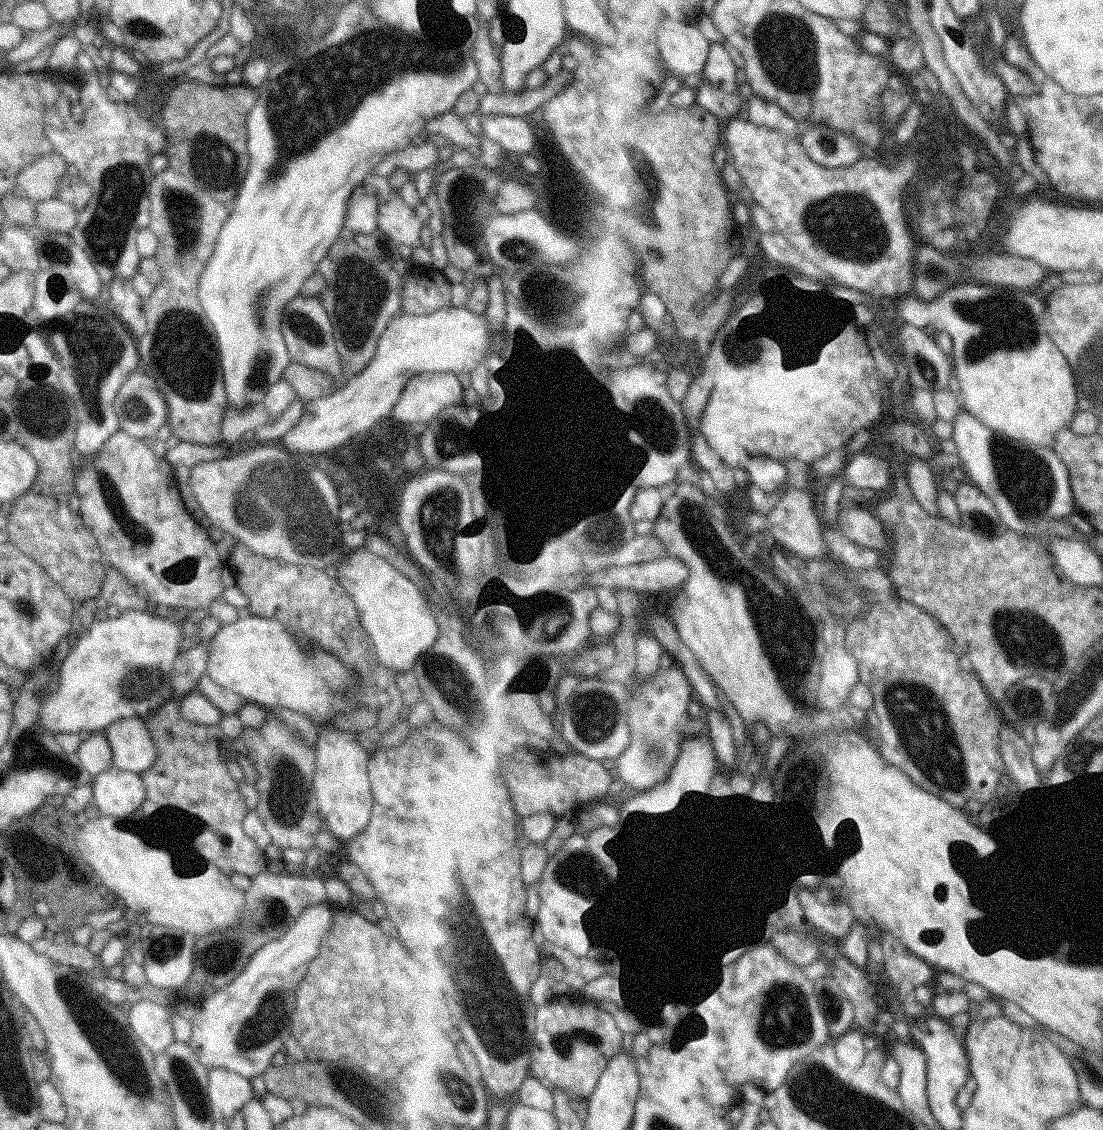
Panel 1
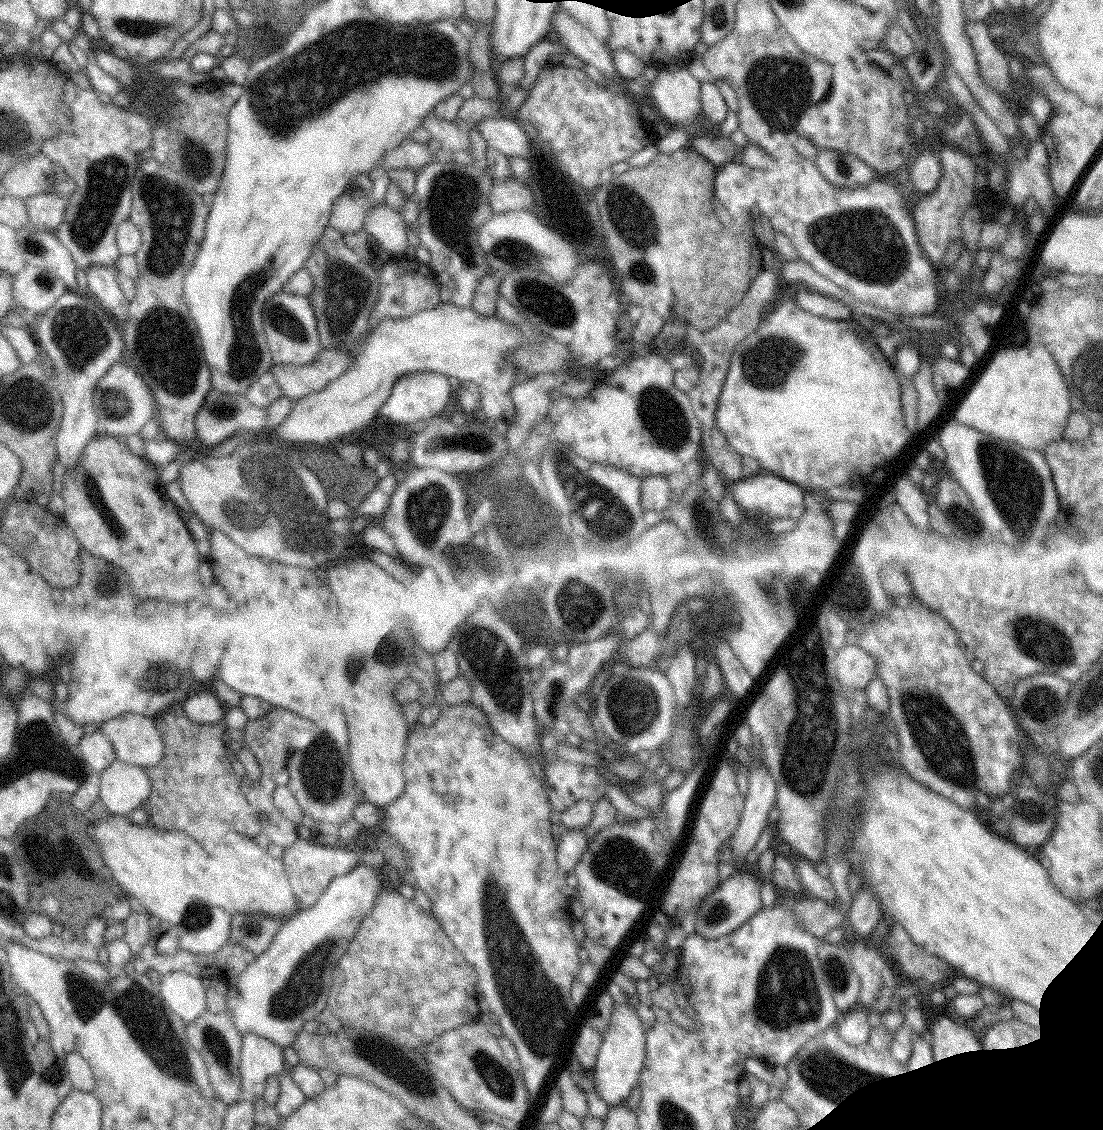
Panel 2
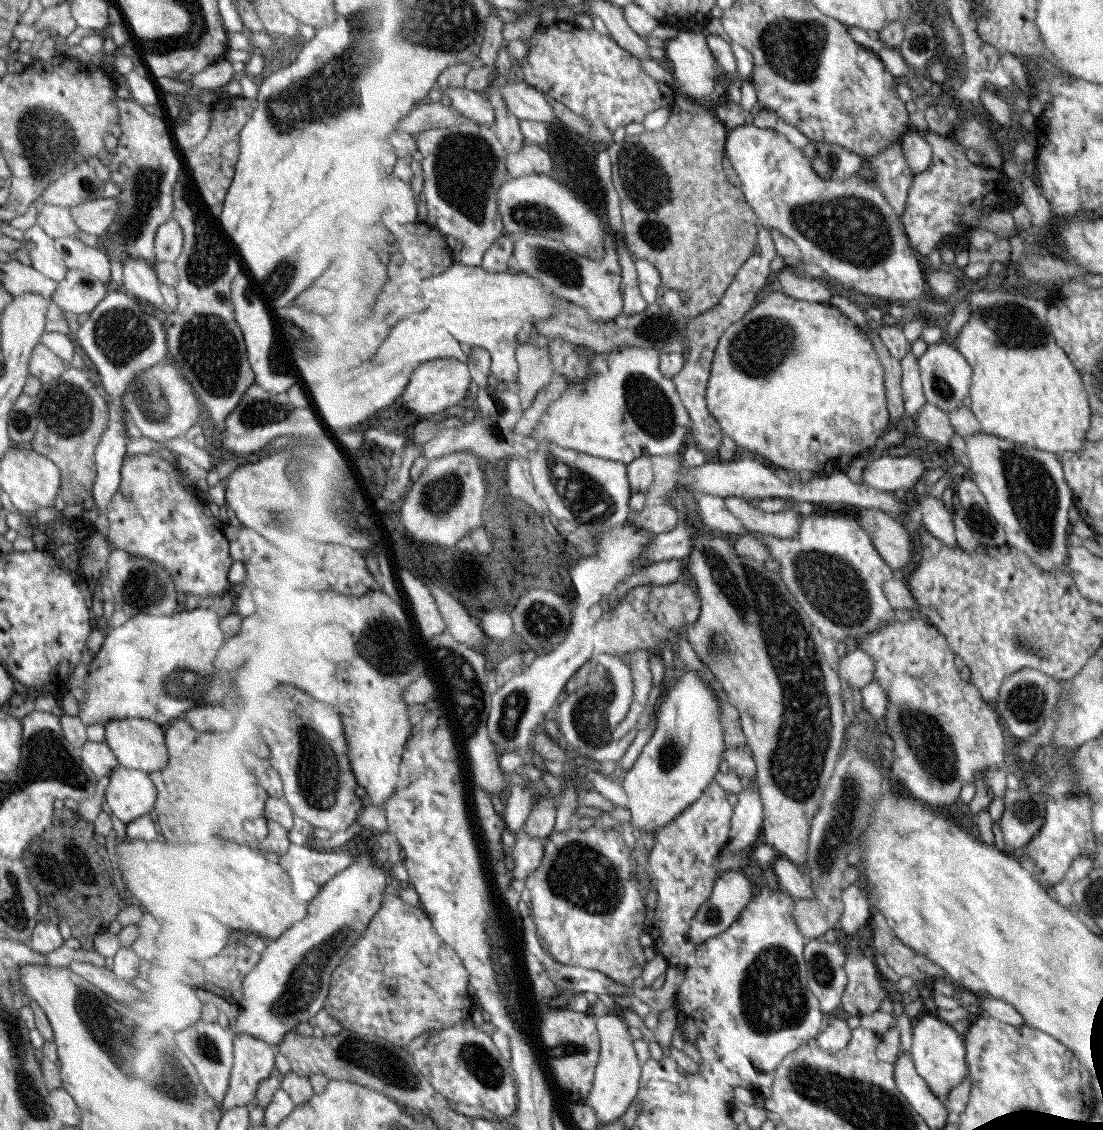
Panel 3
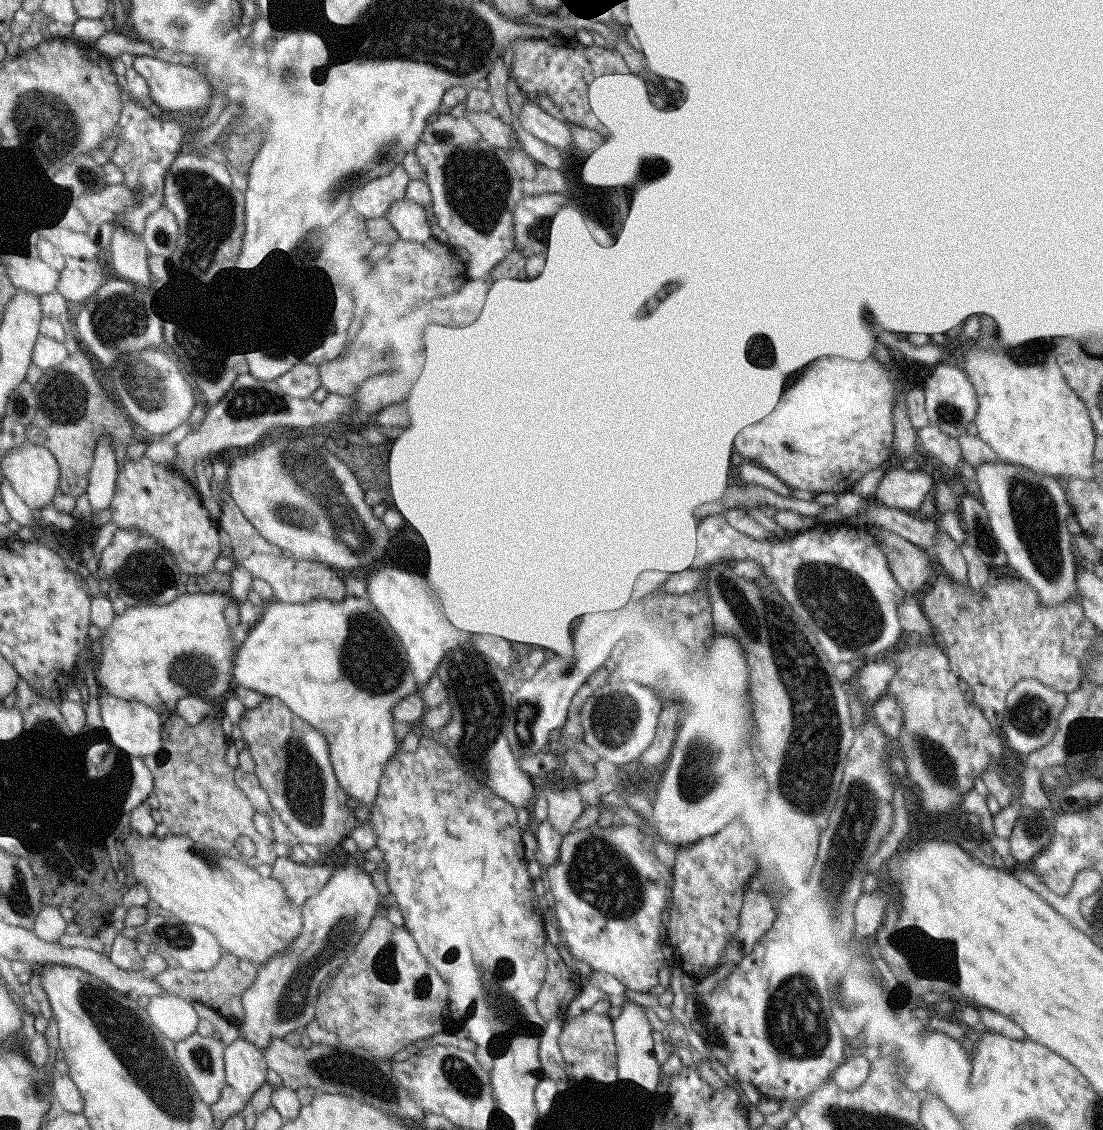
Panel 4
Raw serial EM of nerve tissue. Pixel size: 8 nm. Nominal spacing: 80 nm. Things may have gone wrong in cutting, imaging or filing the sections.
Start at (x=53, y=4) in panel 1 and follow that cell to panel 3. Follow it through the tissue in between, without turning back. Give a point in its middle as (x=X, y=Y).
(x=91, y=12)

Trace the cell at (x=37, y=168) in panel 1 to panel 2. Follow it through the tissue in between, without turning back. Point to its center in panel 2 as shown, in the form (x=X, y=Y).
(x=34, y=176)

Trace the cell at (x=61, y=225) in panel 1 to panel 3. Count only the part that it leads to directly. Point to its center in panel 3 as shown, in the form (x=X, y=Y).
(x=94, y=217)

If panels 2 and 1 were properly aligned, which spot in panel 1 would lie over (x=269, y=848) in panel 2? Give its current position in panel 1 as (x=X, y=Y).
(x=241, y=878)

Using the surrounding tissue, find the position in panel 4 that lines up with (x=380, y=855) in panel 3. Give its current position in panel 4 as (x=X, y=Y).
(x=360, y=870)

